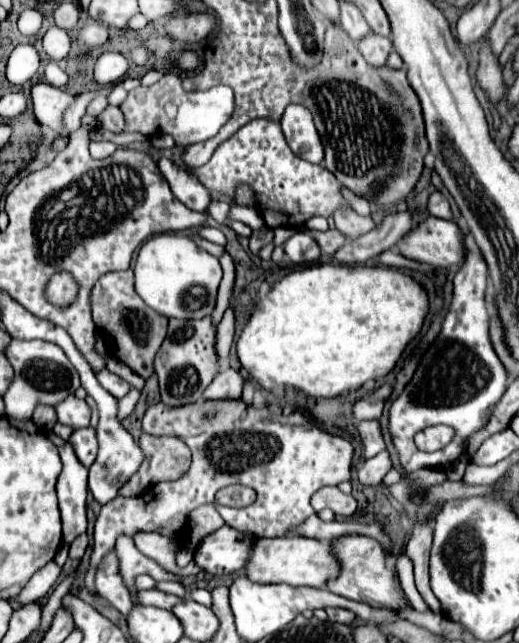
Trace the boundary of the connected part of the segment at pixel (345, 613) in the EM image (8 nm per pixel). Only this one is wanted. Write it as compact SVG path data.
M327 606L327 608L325 608L325 612L327 612L327 616L329 616L329 620L331 620L331 622L349 624L349 622L355 618L355 614L353 614L351 610L345 610L345 608L333 608L333 606Z

